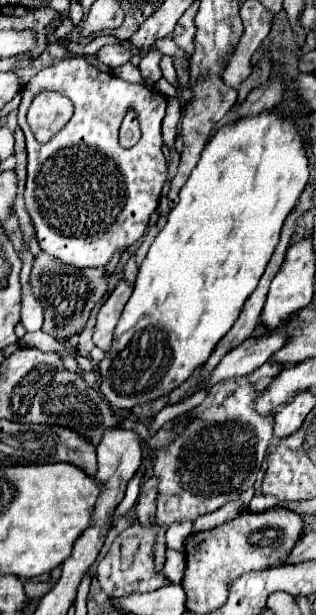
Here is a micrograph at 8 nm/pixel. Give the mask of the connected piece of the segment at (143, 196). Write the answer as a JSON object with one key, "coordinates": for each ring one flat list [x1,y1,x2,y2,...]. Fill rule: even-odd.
{"coordinates":[[81,55,59,59,51,67,45,67,43,71,39,71,29,79,29,83,23,87,21,105,19,105,19,127,25,133,27,153,29,153,25,205,33,219,37,241,47,255,79,269,105,267,117,249,133,245,145,233,149,215,159,205,161,189,167,181,167,161,161,151,163,149,161,121,165,117,165,107,167,107,167,97,161,95,159,91,123,81,113,73,99,71,93,65,89,65],[41,89,53,89,65,93,75,105,73,119,47,143,39,143,25,121,25,113,29,107,29,91,41,91],[129,107,133,107,139,115,141,139,131,149,123,149,117,141,117,135,119,135,119,125]]}

